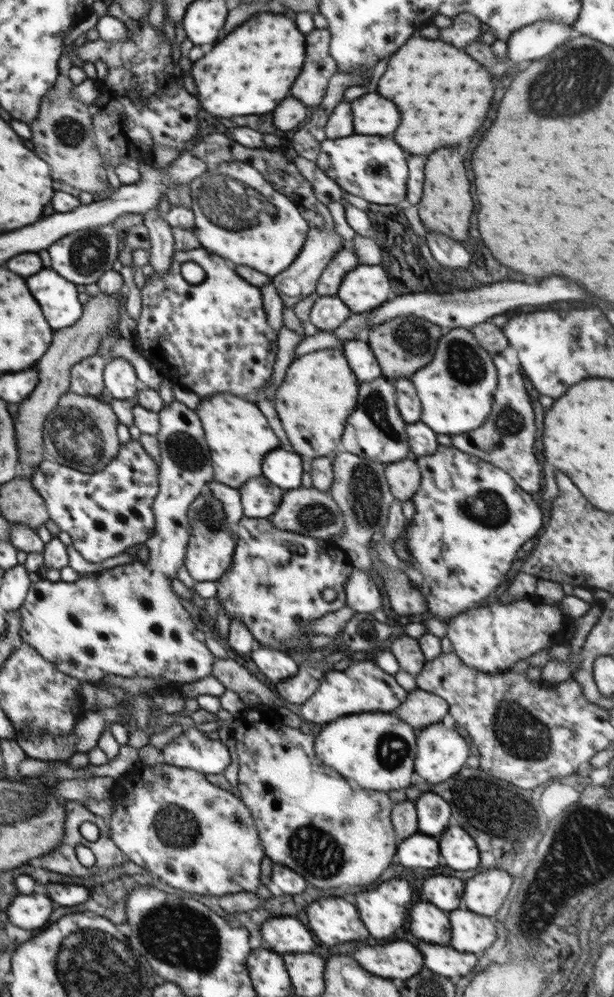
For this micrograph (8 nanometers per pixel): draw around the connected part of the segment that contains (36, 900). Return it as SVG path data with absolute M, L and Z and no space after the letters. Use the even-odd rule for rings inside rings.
M38 889L38 892L33 892L28 895L19 893L14 900L11 901L8 908L8 918L12 924L24 928L24 930L34 930L40 928L48 922L54 906L46 892Z

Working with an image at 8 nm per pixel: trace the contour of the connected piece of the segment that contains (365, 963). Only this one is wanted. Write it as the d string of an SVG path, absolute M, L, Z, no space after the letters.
M404 940L386 944L386 946L364 946L354 952L358 964L380 976L380 978L400 978L408 980L422 970L424 959L420 950Z

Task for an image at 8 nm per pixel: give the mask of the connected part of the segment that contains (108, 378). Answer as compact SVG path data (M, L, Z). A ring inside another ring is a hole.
M120 356L108 361L103 370L103 381L116 400L130 399L141 388L135 368Z

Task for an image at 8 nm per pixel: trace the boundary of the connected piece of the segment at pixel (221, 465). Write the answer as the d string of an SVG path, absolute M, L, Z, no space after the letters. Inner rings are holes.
M222 392L201 399L195 411L201 420L205 439L210 447L214 480L226 486L239 489L247 480L263 474L264 457L281 446L281 440L270 428L257 403L244 400L244 397Z

